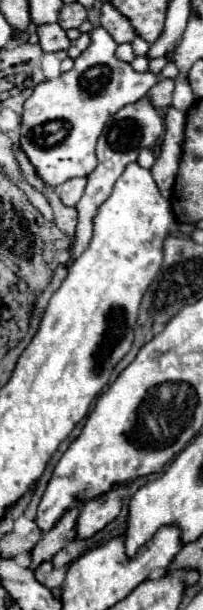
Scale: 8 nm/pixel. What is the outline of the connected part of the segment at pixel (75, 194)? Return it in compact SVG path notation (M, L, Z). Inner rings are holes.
M75 177L75 179L65 181L65 183L59 187L61 203L63 203L63 205L67 205L67 207L73 207L73 205L81 199L83 189L85 189L85 183L87 183L87 179L85 179L85 177Z

